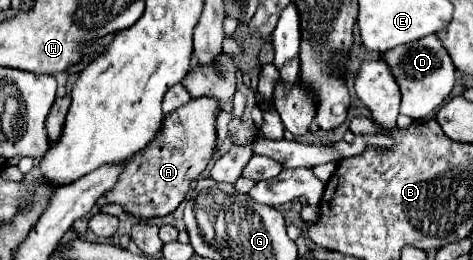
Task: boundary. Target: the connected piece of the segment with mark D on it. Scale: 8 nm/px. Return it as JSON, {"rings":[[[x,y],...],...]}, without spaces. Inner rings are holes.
{"rings":[[[427,36],[427,38],[411,42],[411,44],[391,48],[383,54],[383,60],[389,64],[391,74],[395,76],[395,80],[399,84],[401,114],[409,116],[415,122],[421,122],[431,112],[439,110],[453,90],[455,66],[453,66],[447,50],[443,48],[443,44],[439,42],[437,36]]]}

